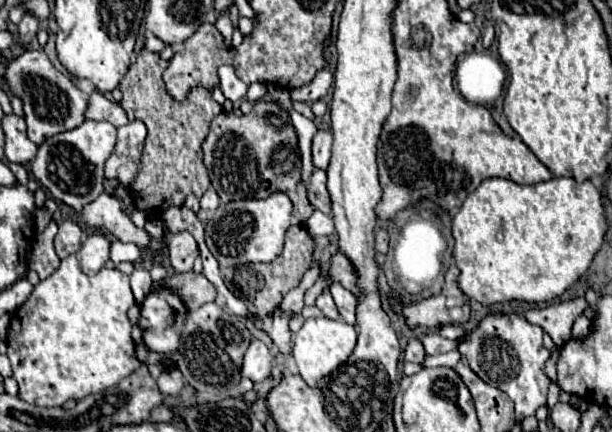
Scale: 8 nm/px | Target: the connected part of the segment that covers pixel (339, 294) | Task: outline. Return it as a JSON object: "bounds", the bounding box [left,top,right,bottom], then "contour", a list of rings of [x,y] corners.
{"bounds":[331,282,357,324],"contour":[[[331,282],[331,296],[337,304],[339,316],[347,322],[347,324],[355,324],[355,310],[357,310],[357,296],[349,290],[345,290],[343,286],[339,286],[339,282]]]}

